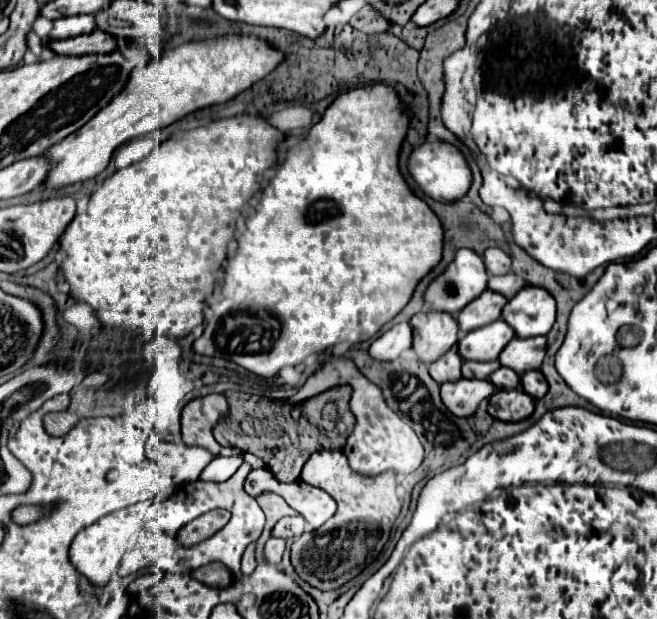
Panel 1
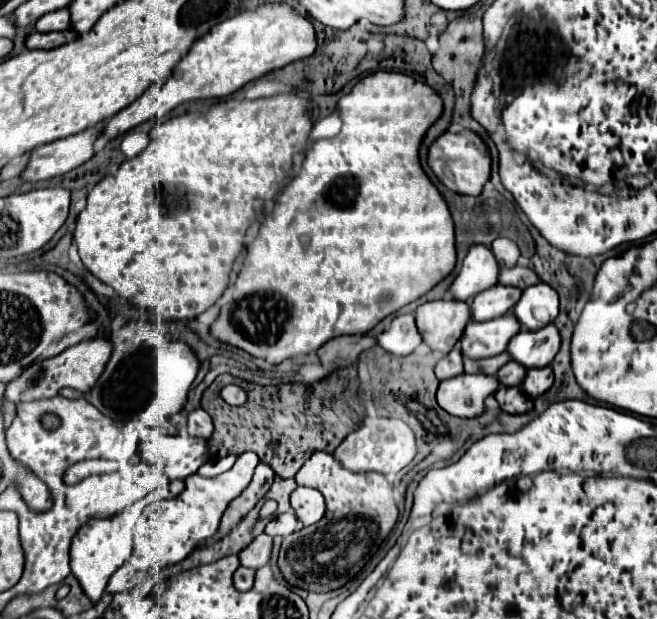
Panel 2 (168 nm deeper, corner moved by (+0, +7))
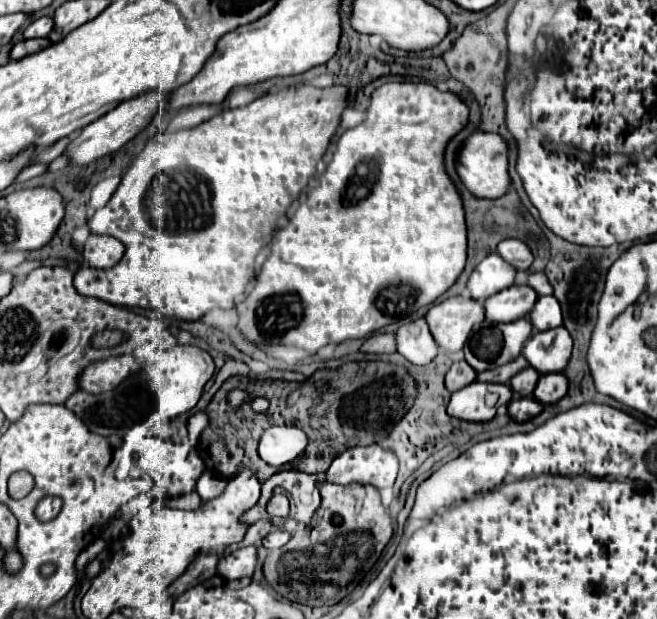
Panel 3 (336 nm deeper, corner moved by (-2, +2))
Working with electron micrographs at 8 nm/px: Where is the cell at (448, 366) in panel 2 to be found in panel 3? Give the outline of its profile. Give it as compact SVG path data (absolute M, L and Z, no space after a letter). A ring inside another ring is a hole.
M461 360L461 362L455 362L451 366L451 370L447 372L445 386L449 392L457 392L457 390L465 388L467 384L475 382L475 378L477 378L477 372L465 360Z

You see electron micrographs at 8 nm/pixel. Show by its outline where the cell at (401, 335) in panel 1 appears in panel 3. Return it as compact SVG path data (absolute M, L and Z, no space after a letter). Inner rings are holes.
M423 318L397 330L397 352L403 354L411 364L429 364L437 356L439 346L435 344Z

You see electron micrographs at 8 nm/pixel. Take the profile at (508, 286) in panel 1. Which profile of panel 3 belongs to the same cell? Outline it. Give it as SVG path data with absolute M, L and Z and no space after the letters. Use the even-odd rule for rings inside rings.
M537 272L537 274L531 274L529 276L529 282L527 282L539 296L549 296L553 294L553 286L549 284L547 276L543 272Z

